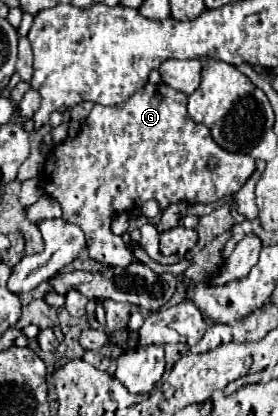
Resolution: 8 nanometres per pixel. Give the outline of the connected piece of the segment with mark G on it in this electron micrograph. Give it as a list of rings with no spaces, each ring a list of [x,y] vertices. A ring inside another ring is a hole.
[[[146,84],[134,96],[130,96],[122,104],[102,106],[96,104],[88,118],[82,122],[82,128],[76,138],[64,140],[54,146],[54,150],[46,158],[44,174],[42,174],[42,190],[56,198],[62,206],[64,220],[78,224],[88,242],[88,254],[92,260],[100,264],[110,264],[118,268],[126,268],[136,262],[134,254],[127,248],[121,236],[111,230],[114,214],[140,208],[146,200],[158,200],[160,208],[166,208],[176,202],[194,202],[208,204],[216,202],[222,196],[236,194],[246,180],[256,170],[256,162],[248,154],[230,154],[222,150],[210,136],[210,130],[204,124],[194,122],[186,112],[186,94],[170,88],[168,84]]]

